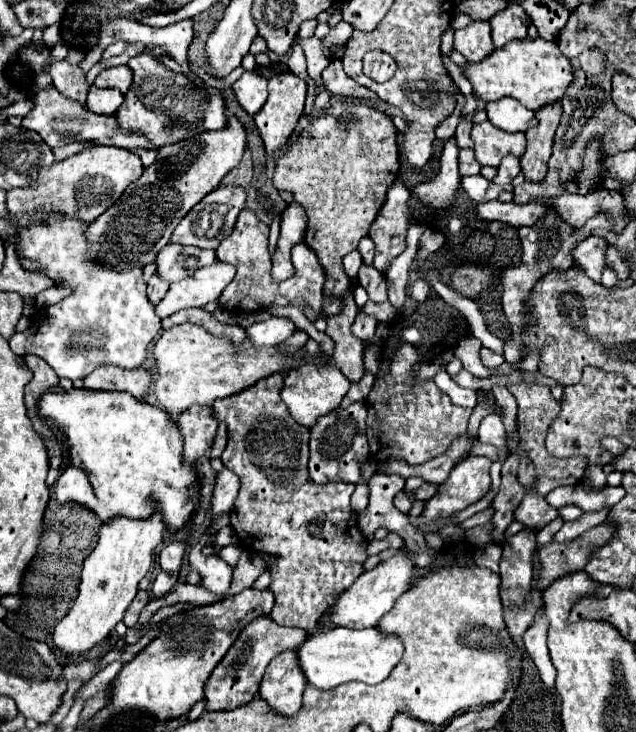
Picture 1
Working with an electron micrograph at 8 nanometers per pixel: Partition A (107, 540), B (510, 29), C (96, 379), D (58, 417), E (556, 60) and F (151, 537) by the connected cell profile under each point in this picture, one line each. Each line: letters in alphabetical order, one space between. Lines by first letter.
A F
B
C
D
E

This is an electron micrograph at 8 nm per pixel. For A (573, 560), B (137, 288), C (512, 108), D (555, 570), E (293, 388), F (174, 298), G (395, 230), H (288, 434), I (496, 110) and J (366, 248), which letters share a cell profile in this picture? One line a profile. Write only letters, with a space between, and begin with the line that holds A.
A D
B
C I
E
F
G
H
J

